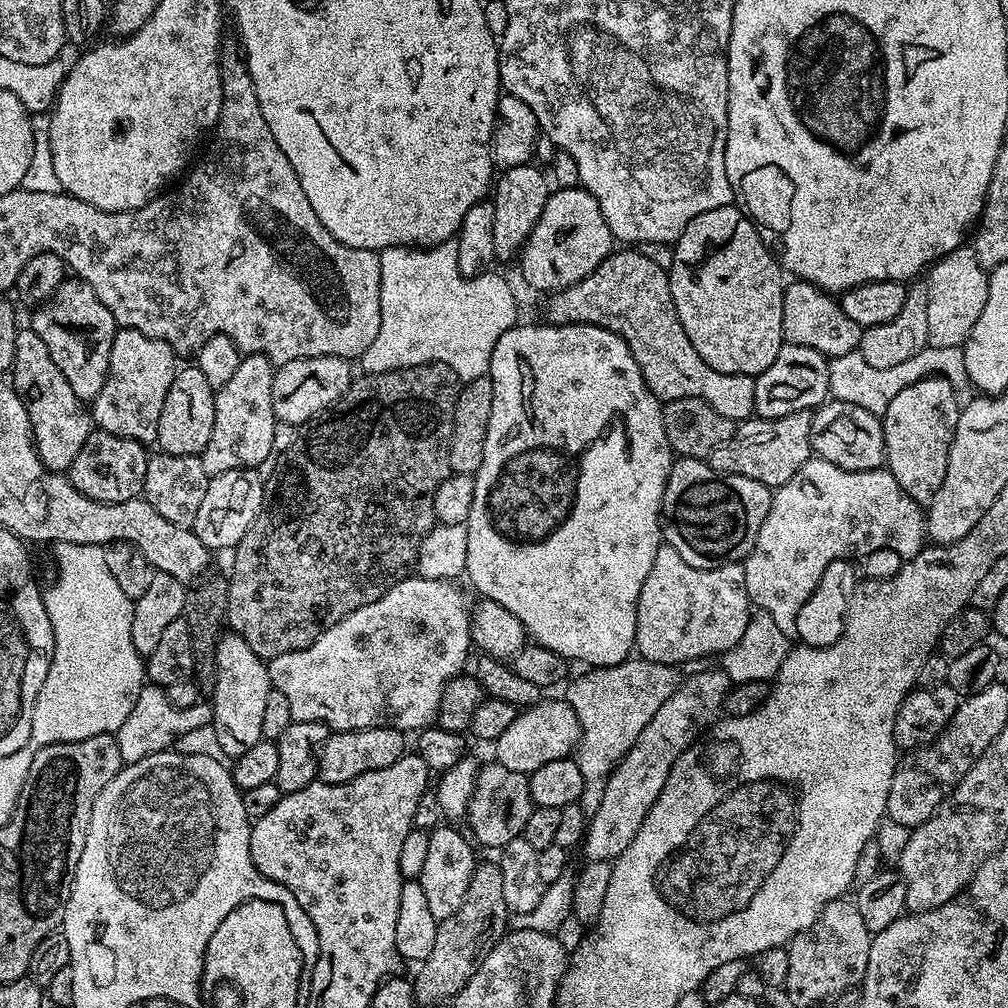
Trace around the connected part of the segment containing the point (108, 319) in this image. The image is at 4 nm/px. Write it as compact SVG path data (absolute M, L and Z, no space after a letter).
M66 278L58 286L58 290L45 304L39 305L30 321L33 332L46 342L46 350L50 350L50 358L54 358L54 366L66 374L66 382L74 389L74 394L85 402L95 400L106 382L106 374L110 366L110 350L118 331L116 319L102 306L98 294L79 278Z

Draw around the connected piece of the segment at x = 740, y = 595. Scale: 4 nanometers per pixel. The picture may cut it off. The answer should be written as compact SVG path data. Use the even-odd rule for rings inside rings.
M661 543L658 554L654 554L654 566L650 566L646 582L642 582L636 607L634 648L645 660L673 666L715 652L722 654L746 634L749 615L743 563L725 562L711 568L690 566L678 550Z

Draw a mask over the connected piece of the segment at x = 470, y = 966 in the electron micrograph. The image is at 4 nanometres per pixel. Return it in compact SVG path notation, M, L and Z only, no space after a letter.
M477 863L472 872L472 881L466 890L466 898L462 898L462 906L450 914L450 918L439 921L434 934L434 947L430 949L428 957L419 965L420 968L412 980L412 990L416 995L417 1005L440 1004L451 1001L470 982L470 978L478 970L479 964L486 958L495 946L509 931L508 925L510 913L506 906L506 898L502 898L502 870L499 863L484 864Z

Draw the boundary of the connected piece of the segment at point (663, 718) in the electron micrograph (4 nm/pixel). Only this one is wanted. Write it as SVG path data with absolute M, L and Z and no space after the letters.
M723 667L704 668L685 680L683 677L677 683L674 694L658 706L658 714L646 722L634 746L630 746L616 769L608 775L602 790L602 802L589 819L588 831L582 841L582 849L589 861L611 862L622 854L622 850L626 850L626 846L630 846L630 842L634 842L634 834L638 834L638 826L642 826L646 814L650 814L650 806L654 806L658 794L662 794L674 762L687 748L697 743L702 733L711 728L721 715L729 687L730 681Z

